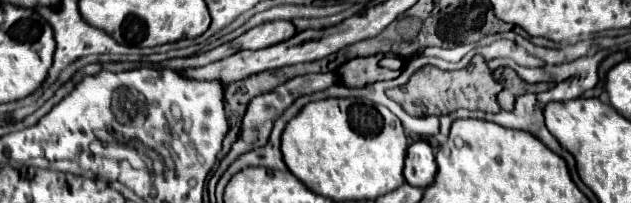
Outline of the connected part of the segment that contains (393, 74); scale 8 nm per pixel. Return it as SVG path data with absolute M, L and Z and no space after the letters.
M374 54L368 58L354 58L348 60L346 66L336 70L342 76L342 84L350 88L362 88L366 84L374 84L380 80L392 80L402 74L402 70L388 70L382 68L378 62L384 58L384 54Z

